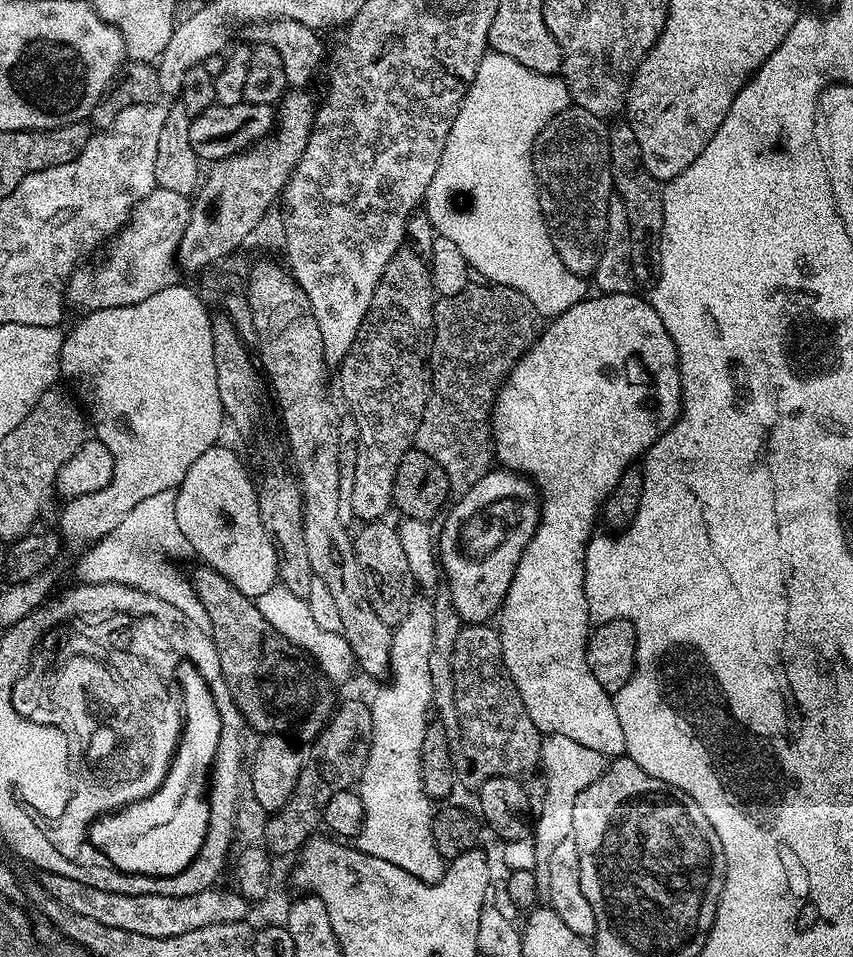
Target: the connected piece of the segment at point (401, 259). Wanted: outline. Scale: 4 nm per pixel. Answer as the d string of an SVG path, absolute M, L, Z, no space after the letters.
M402 246L390 258L370 310L365 314L356 340L346 358L338 366L340 372L340 392L348 403L347 411L356 420L358 440L358 466L354 470L354 517L360 522L376 522L387 508L393 507L392 491L394 478L398 474L398 462L414 446L416 431L422 414L428 405L428 395L432 393L430 375L430 349L432 347L432 310L434 289L432 269L429 261L412 246Z

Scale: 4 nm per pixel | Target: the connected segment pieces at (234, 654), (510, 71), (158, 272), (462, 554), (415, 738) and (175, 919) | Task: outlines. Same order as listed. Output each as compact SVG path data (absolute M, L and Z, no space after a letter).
M200 566L196 573L191 573L190 579L193 590L206 606L210 618L214 650L218 650L218 662L222 666L220 678L230 686L230 695L237 710L244 715L245 725L251 731L253 728L256 734L287 736L296 742L315 740L328 727L338 704L337 689L316 665L315 659L286 638L282 638L282 634L278 634L278 630L274 630L274 626L270 626L270 622L262 618L261 605L253 597L242 594L242 590L238 590L234 582L218 574L218 570Z
M491 50L485 52L482 62L478 66L478 74L474 74L474 82L468 88L466 98L458 110L458 118L454 118L450 138L446 138L446 146L442 150L438 170L434 170L434 178L430 182L427 194L424 195L422 205L423 211L430 218L433 229L439 235L450 238L450 242L454 242L454 246L458 246L458 250L462 250L462 254L468 260L469 269L475 275L476 272L480 275L477 277L483 278L489 284L501 284L526 294L526 298L530 298L530 302L534 302L534 306L544 318L561 316L566 310L570 310L570 306L574 306L579 300L585 299L589 295L589 281L583 276L566 270L566 266L562 266L562 258L558 258L558 250L554 250L554 242L548 233L548 224L540 209L540 189L536 187L536 171L532 165L532 147L536 145L538 134L555 118L557 111L565 107L566 88L561 82L559 75L538 74L534 70L522 66L522 62L514 62L514 58L506 58L506 54L498 54Z
M158 186L150 194L146 194L146 198L136 203L136 208L132 211L132 219L125 224L124 229L108 241L102 252L104 257L97 264L90 265L89 268L80 266L73 272L71 278L68 279L67 303L71 307L73 304L80 314L94 312L99 308L134 306L150 298L150 294L158 294L158 290L166 290L172 284L177 283L180 243L191 213L192 206L189 197L174 194L174 190L166 190Z
M489 470L482 478L478 478L478 482L474 482L474 486L470 486L470 490L463 493L459 497L460 500L456 505L453 503L451 507L447 509L446 515L443 517L444 529L439 529L438 532L438 564L442 569L443 579L446 581L446 589L452 595L454 608L456 608L458 614L463 620L464 624L480 624L483 622L491 621L499 613L500 607L504 605L504 599L506 594L510 590L510 582L514 578L514 570L518 566L518 562L522 558L522 554L526 550L526 546L530 542L530 538L534 538L536 533L536 527L540 525L540 494L539 491L533 483L526 476L521 476L518 472L510 472L507 470Z
M413 599L406 618L402 618L402 622L395 625L388 663L390 679L387 683L389 684L370 700L372 745L366 762L366 770L358 785L364 807L364 825L360 835L355 837L354 844L360 851L374 858L383 858L385 862L394 862L394 866L402 866L402 870L414 874L414 878L425 880L428 884L437 884L444 877L446 861L438 854L438 846L434 846L432 833L434 804L424 793L420 777L422 738L430 723L428 714L430 716L433 711L429 659L430 650L433 649L434 614L431 603L427 599L425 601L420 599Z
M45 871L39 873L38 879L40 885L50 894L50 898L54 898L54 902L62 902L66 910L74 910L74 914L82 914L85 918L91 918L93 922L102 922L102 926L114 926L114 930L130 930L132 934L146 934L146 938L174 938L178 934L186 934L202 926L249 919L249 901L245 900L239 891L219 892L219 887L216 886L189 896L167 896L166 894L110 893L78 882L77 879Z

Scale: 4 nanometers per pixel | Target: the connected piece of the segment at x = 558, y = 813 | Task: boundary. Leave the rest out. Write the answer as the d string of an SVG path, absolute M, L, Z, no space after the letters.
M562 734L545 735L540 746L540 763L544 772L544 805L540 808L540 817L534 820L534 826L540 830L540 848L557 848L561 842L572 839L574 826L574 802L590 782L598 782L598 778L606 767L606 757L598 754L598 750L590 750L590 746L582 746L582 742L574 742L574 738L562 738Z

